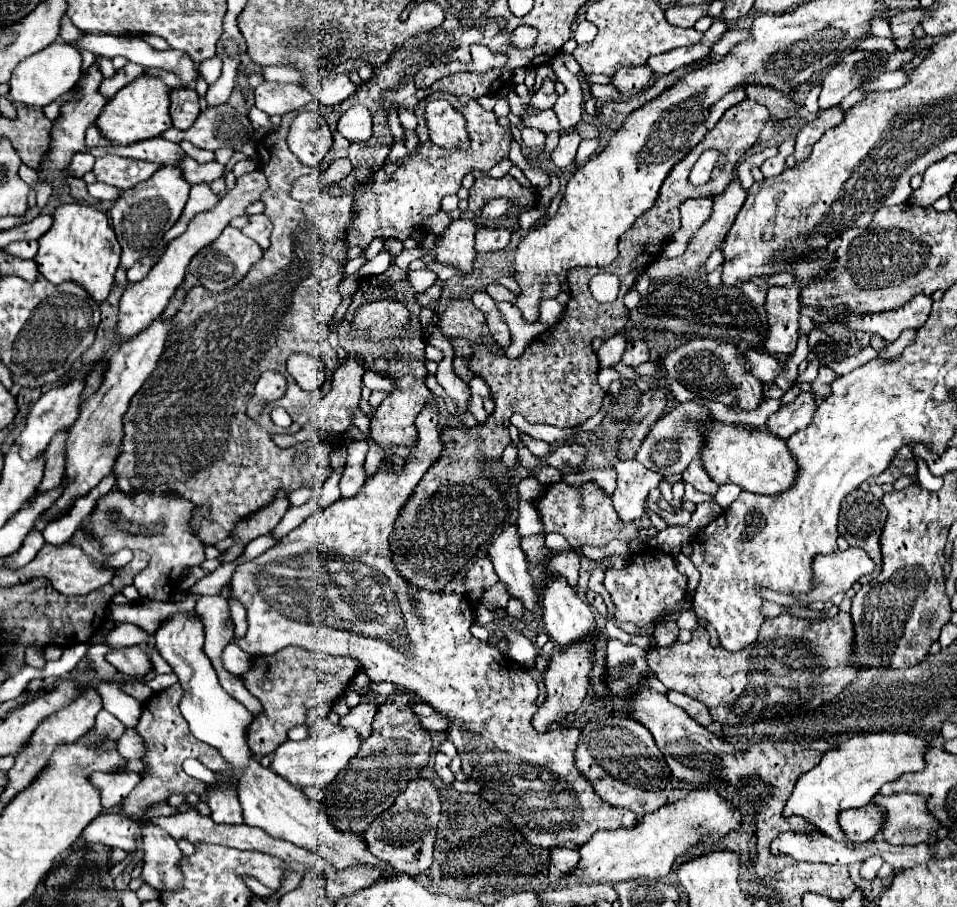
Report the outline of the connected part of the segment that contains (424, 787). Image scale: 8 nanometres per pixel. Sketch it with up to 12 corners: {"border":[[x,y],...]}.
{"border":[[416,778],[364,834],[416,876],[432,864],[440,792]]}

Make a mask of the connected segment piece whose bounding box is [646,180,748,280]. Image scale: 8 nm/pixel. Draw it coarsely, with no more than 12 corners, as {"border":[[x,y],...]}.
{"border":[[734,180],[714,198],[710,220],[678,258],[658,258],[650,280],[688,276],[704,266],[748,192]]}

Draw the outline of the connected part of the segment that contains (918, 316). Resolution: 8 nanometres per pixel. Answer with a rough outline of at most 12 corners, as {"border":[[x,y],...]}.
{"border":[[916,294],[902,308],[842,316],[854,332],[894,342],[928,320],[932,298]]}

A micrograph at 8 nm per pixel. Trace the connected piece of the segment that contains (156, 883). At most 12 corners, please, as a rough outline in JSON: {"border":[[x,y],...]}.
{"border":[[162,828],[142,832],[142,878],[162,890],[182,882],[176,840]]}

